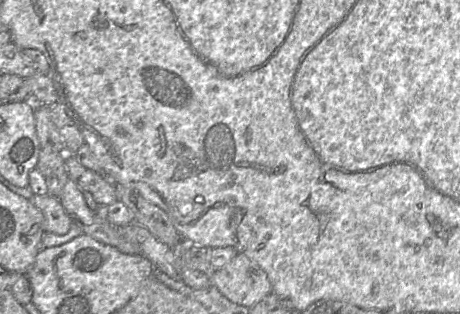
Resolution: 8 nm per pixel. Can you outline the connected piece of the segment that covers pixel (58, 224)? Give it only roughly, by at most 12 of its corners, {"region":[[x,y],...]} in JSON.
{"region":[[58,198],[28,199],[44,217],[45,233],[65,235],[73,226]]}

